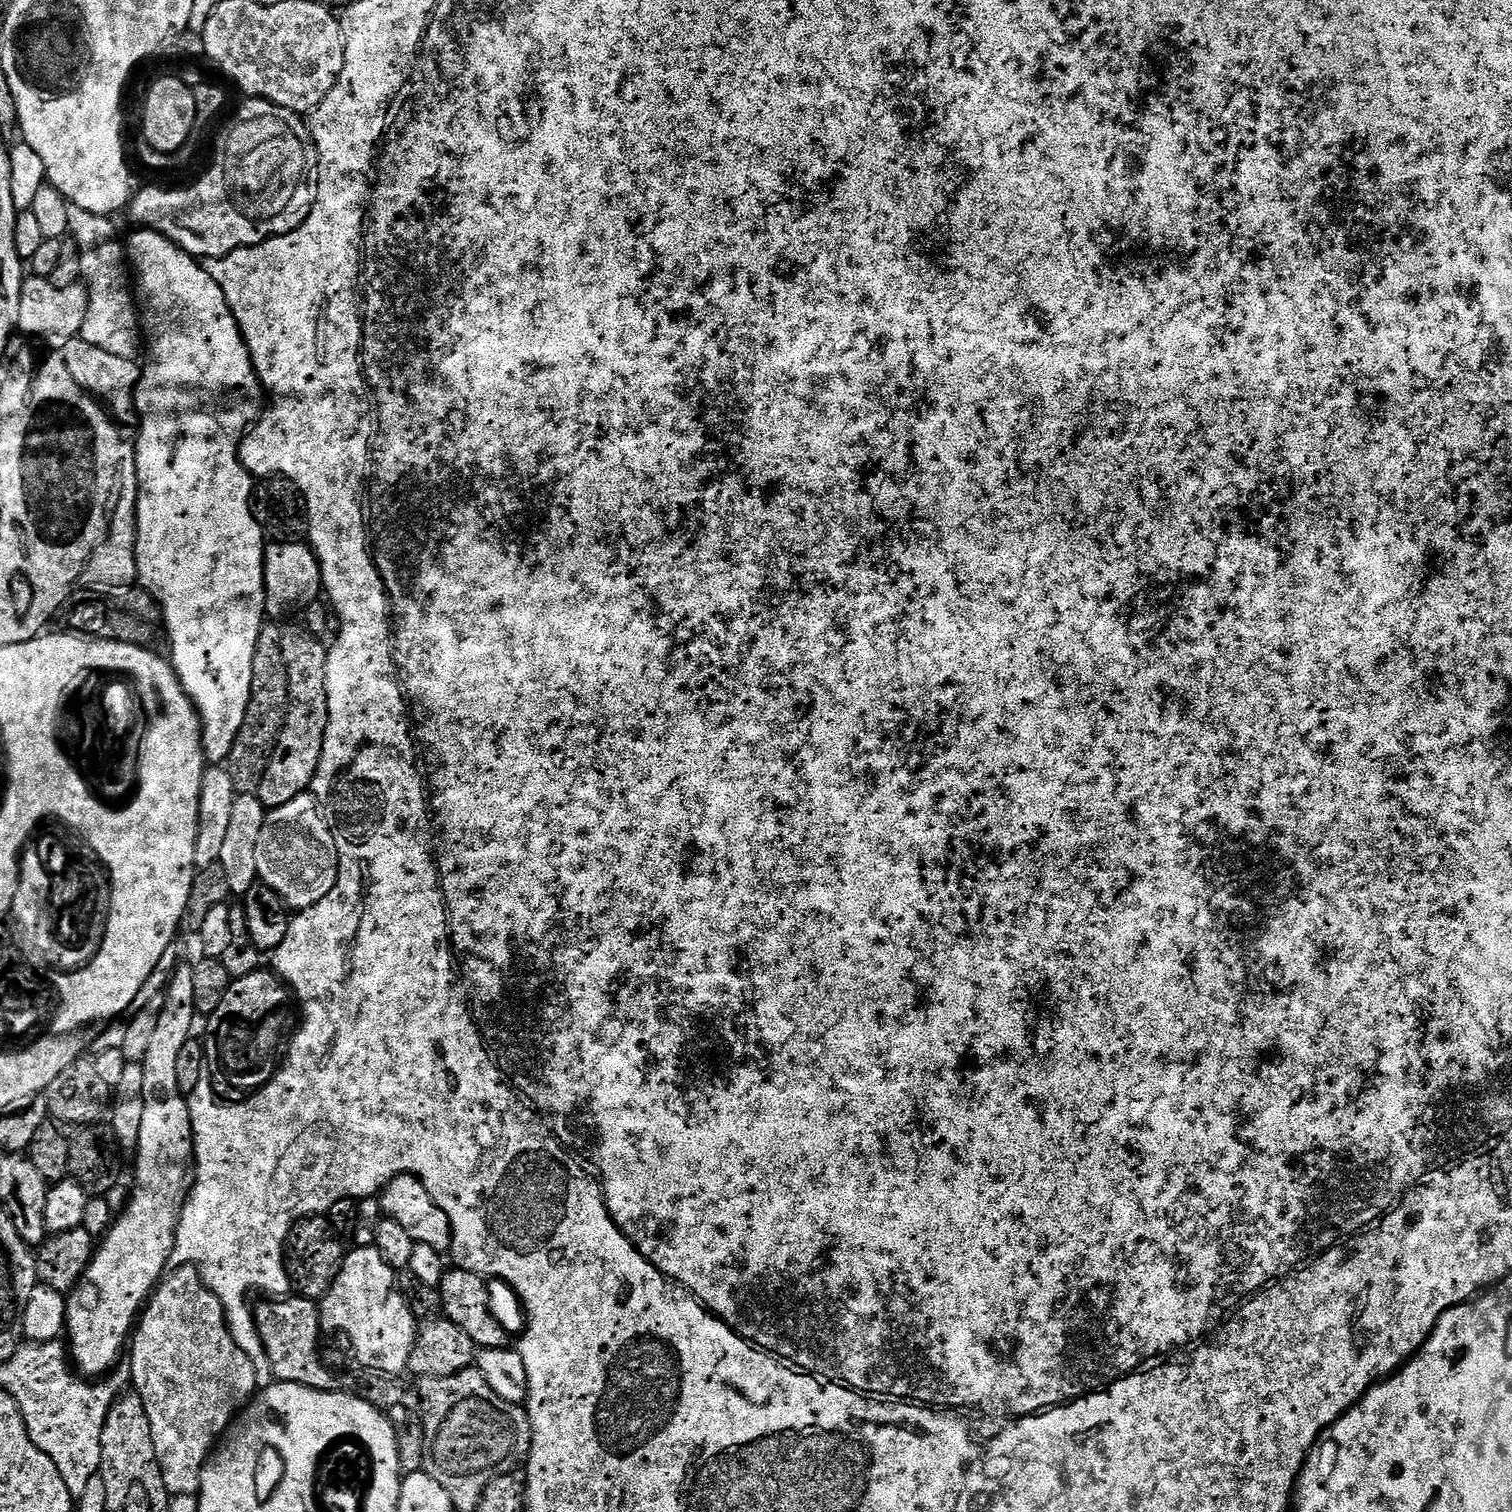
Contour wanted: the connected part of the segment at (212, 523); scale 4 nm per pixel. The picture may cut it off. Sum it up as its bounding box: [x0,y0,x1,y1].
[126,230,266,766]

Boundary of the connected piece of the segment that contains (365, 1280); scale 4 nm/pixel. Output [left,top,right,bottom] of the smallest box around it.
[319,1247,418,1377]

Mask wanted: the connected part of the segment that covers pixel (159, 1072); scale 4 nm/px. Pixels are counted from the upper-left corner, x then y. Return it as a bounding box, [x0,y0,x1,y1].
[66,966,198,1378]

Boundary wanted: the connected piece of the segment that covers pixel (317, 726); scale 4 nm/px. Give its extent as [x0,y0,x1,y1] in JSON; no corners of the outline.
[254,626,328,810]

